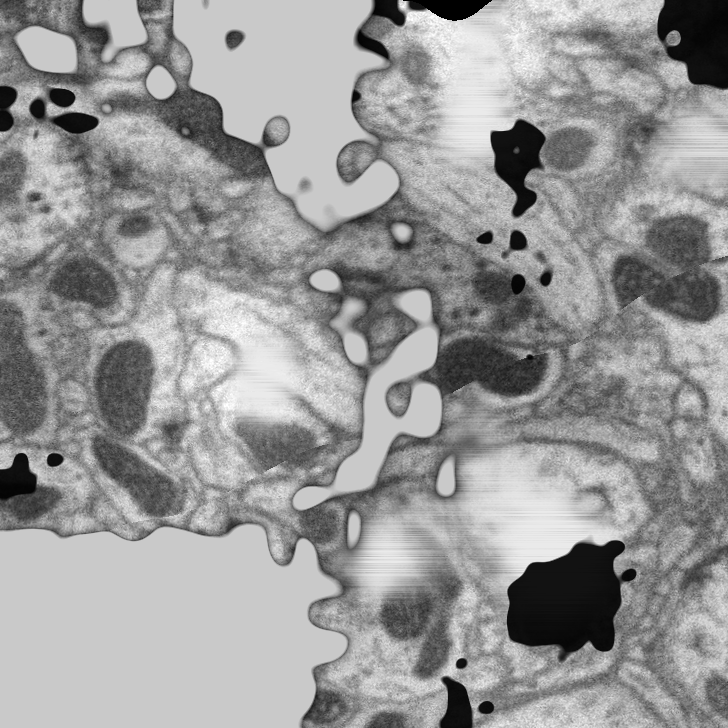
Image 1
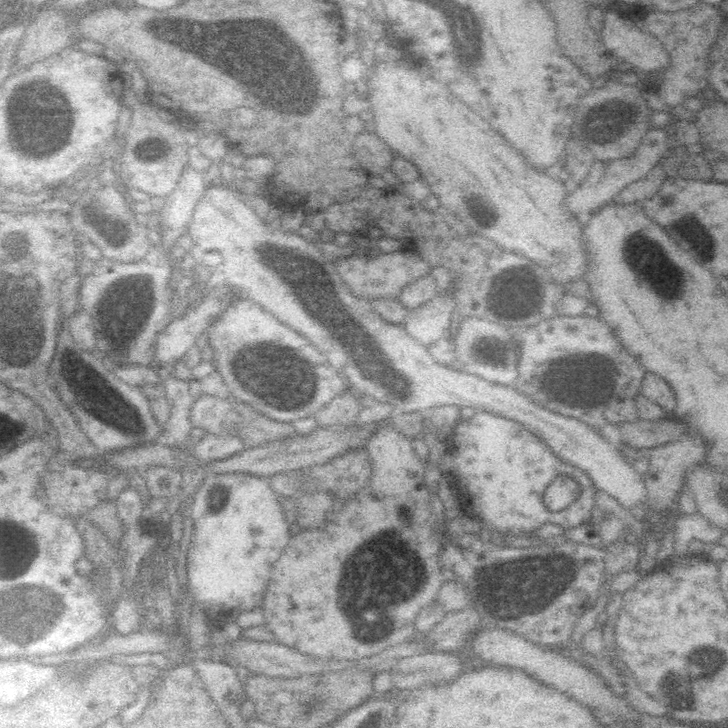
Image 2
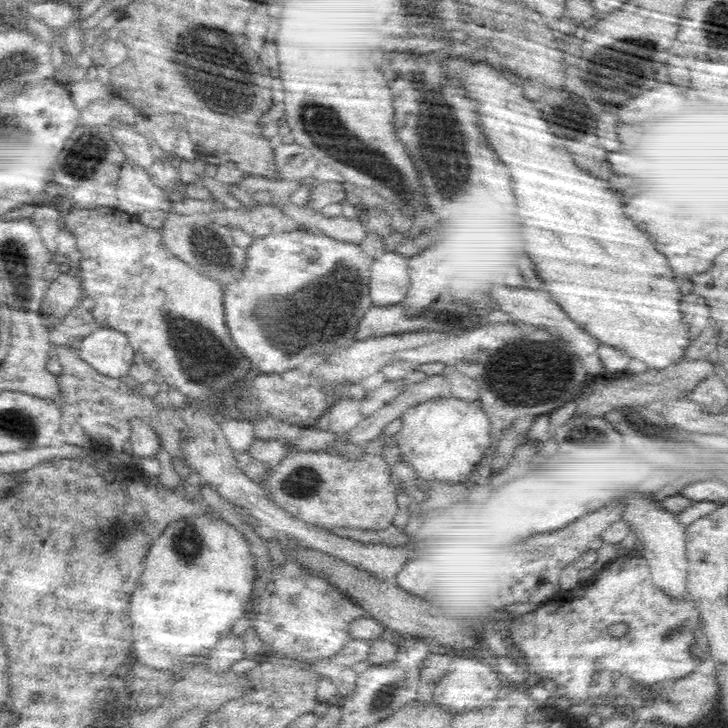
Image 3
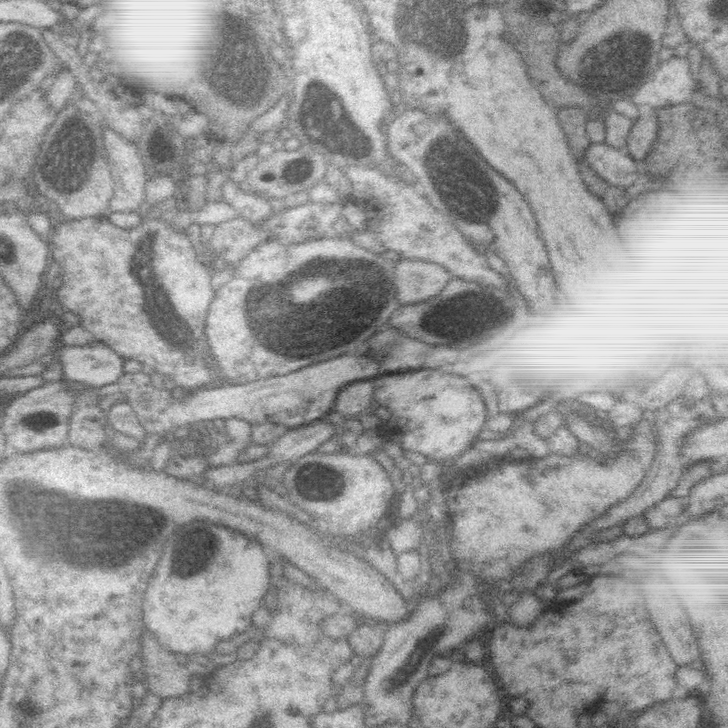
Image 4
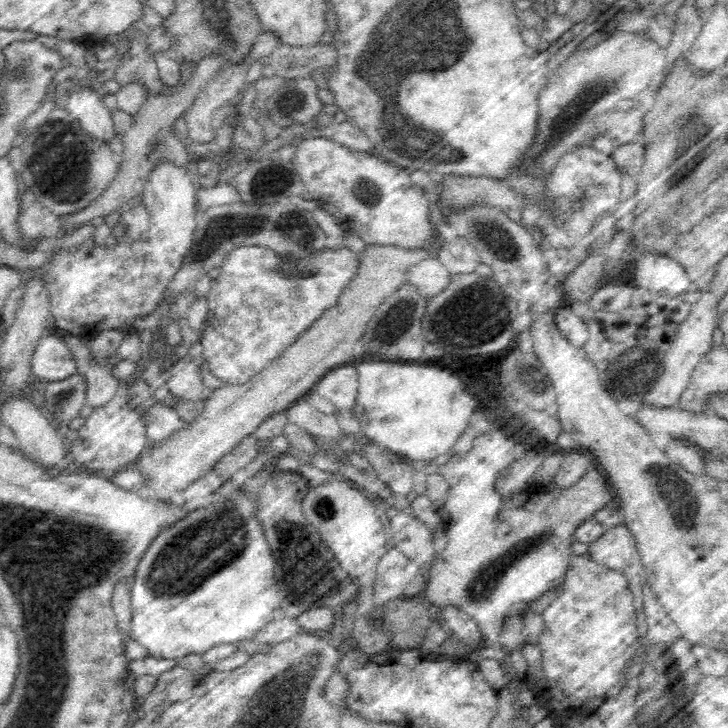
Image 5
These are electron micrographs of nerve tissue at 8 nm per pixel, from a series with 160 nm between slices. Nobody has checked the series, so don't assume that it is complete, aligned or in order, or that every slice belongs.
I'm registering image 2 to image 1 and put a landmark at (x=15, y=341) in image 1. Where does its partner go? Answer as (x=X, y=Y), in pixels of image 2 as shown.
(x=22, y=260)

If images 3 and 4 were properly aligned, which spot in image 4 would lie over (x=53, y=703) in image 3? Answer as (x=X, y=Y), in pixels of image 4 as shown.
(x=70, y=679)

